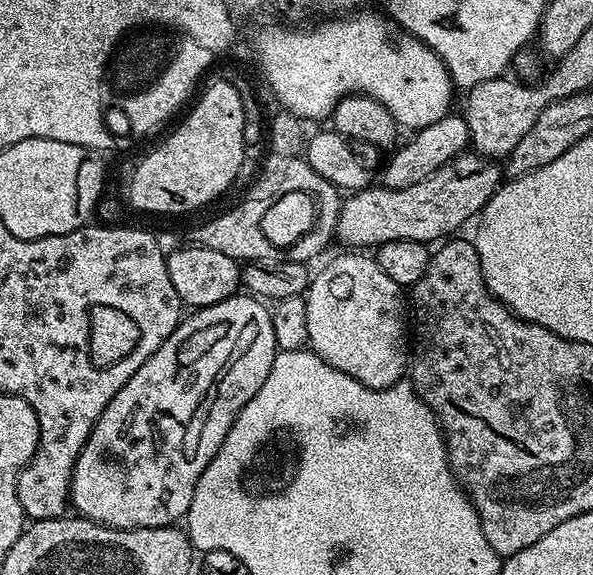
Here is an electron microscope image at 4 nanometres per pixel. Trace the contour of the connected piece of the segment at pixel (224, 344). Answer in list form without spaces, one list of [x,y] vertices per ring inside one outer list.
[[[237,293],[229,299],[218,301],[217,304],[193,310],[191,314],[189,319],[188,316],[181,318],[174,333],[170,333],[170,337],[166,337],[166,341],[162,341],[162,345],[150,356],[146,365],[142,365],[142,369],[138,369],[138,373],[134,373],[134,377],[130,377],[130,381],[126,381],[126,385],[122,385],[122,389],[118,389],[118,393],[114,393],[110,405],[106,405],[106,409],[98,417],[76,462],[76,467],[72,471],[70,503],[71,506],[76,506],[75,514],[77,516],[93,519],[96,523],[114,529],[170,527],[179,524],[190,509],[190,501],[194,497],[198,477],[202,477],[206,465],[210,465],[210,461],[218,453],[222,441],[226,441],[226,433],[230,433],[230,429],[234,425],[238,413],[246,405],[246,401],[250,401],[250,397],[254,397],[254,393],[258,393],[258,389],[262,389],[266,377],[270,377],[270,369],[274,365],[274,357],[278,348],[274,341],[272,312],[259,298],[248,293]]]

